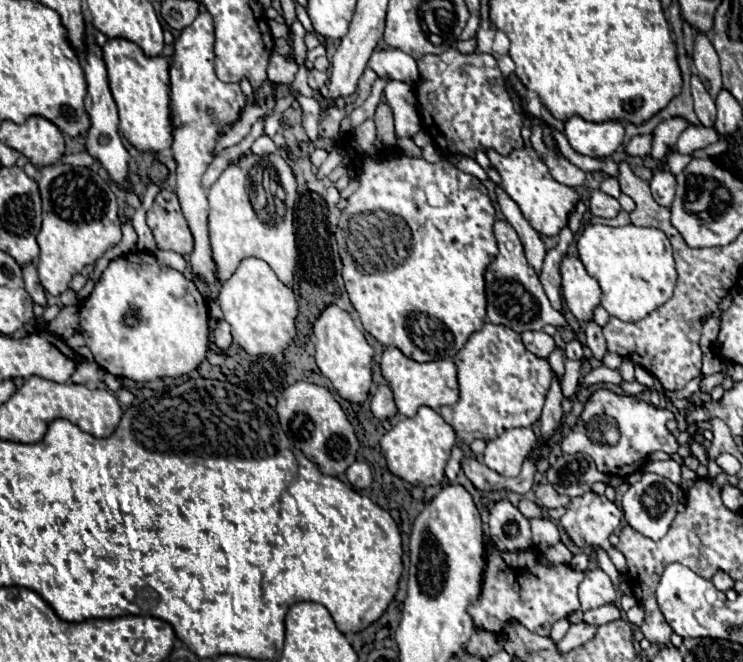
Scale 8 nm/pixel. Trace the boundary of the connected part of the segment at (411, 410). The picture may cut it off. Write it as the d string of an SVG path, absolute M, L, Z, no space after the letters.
M386 348L382 354L380 366L382 366L384 378L388 380L394 392L394 402L402 416L414 416L420 406L430 406L432 410L438 410L440 406L456 404L456 400L460 400L456 364L452 360L436 360L436 362L420 364L404 356L398 348Z

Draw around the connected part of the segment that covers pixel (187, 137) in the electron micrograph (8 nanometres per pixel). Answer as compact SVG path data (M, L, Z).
M202 10L196 16L196 20L188 28L184 28L180 38L174 42L174 54L172 54L174 64L170 68L170 96L172 96L172 114L174 114L174 128L176 128L172 150L174 150L174 160L178 164L176 194L194 236L194 252L192 252L194 274L204 278L206 282L218 282L218 280L214 274L214 262L208 244L208 200L200 184L200 178L206 172L208 164L214 160L212 148L218 140L216 130L222 124L236 122L240 108L244 104L240 86L220 82L214 74L212 36L214 36L212 16L206 10Z

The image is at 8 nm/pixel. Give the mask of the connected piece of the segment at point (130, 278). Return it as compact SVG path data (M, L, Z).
M130 252L130 254L114 258L108 264L108 268L102 272L98 284L94 286L92 294L84 300L84 304L80 308L80 332L82 332L82 336L86 340L86 346L90 348L92 356L98 362L100 368L104 368L106 372L110 372L118 378L128 378L128 380L134 380L134 382L148 382L148 380L158 380L158 378L176 378L176 376L190 374L206 360L206 354L210 350L210 342L208 342L208 306L206 306L204 296L198 292L198 288L194 286L192 280L184 278L178 270L174 270L170 266L158 264L156 258L152 254L146 254L146 252Z

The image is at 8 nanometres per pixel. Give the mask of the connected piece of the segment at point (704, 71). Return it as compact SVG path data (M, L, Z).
M696 34L696 44L694 44L694 66L696 66L696 74L702 80L702 84L706 86L708 94L712 98L718 96L718 92L722 90L722 76L720 76L720 62L716 56L716 50L712 48L712 42L708 40L706 34Z

